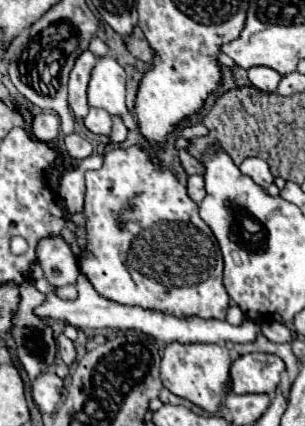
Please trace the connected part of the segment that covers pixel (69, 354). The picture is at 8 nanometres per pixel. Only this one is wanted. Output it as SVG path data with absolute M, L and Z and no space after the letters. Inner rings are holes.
M58 335L56 339L58 339L58 355L62 357L62 361L66 365L74 365L76 363L76 347L74 347L74 343L64 335Z

